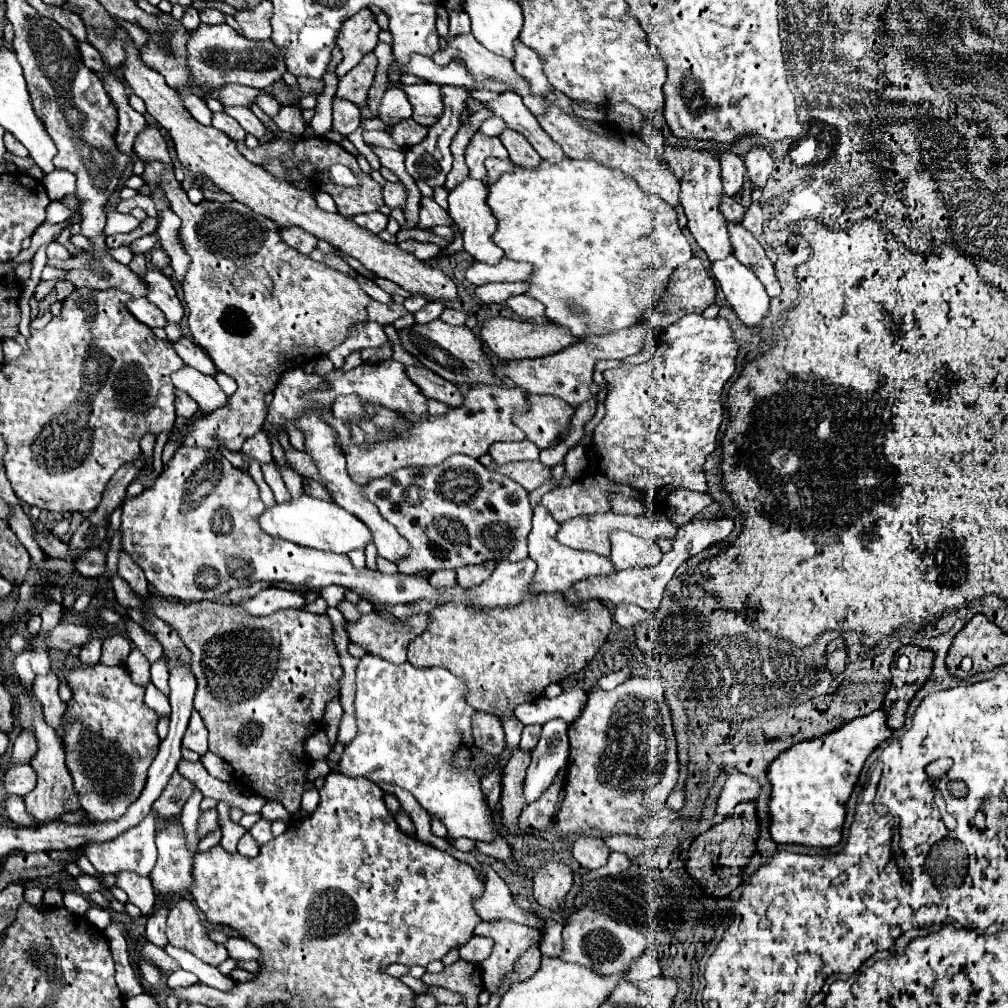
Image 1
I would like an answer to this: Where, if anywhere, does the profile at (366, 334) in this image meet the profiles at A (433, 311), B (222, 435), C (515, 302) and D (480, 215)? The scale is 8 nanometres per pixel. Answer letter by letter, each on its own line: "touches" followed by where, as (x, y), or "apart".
A: apart
B: touches (347, 335)
C: apart
D: apart

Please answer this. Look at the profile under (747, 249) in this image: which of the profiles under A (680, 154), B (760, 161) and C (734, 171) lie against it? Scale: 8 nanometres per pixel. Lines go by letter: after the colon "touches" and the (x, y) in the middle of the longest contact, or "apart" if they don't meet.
A: touches (728, 237)
B: apart
C: apart

